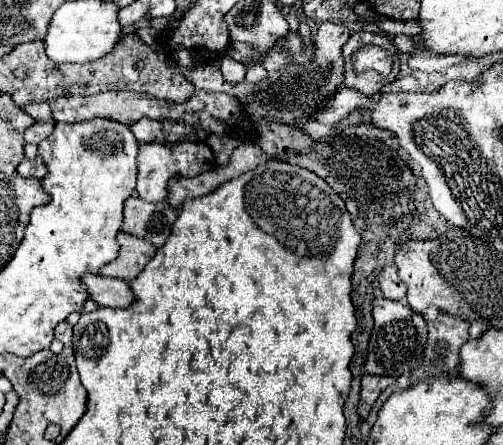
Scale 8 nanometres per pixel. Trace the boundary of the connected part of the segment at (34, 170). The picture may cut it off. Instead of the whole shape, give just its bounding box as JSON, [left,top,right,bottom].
[16,156,46,180]

